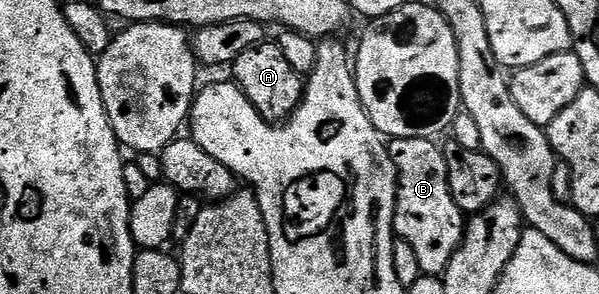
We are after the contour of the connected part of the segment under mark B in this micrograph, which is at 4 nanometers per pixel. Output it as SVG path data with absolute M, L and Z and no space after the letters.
M400 138L399 140L391 139L388 147L392 162L398 171L398 201L394 207L394 235L397 239L408 242L412 250L416 250L416 258L420 262L422 275L441 278L448 270L448 262L452 262L452 254L456 254L463 236L466 235L468 220L452 198L452 190L448 182L446 153L436 145L434 140L424 138Z

